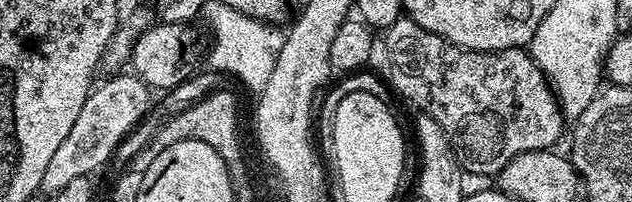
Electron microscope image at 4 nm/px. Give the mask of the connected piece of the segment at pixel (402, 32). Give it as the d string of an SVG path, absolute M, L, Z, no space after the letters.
M400 18L396 24L392 24L390 28L386 29L385 36L387 36L387 72L391 75L392 86L413 107L420 108L418 111L422 115L433 118L433 122L437 122L437 126L441 126L445 138L449 138L449 146L457 158L460 169L464 173L470 174L472 172L475 176L491 176L491 178L495 178L498 177L499 171L510 160L517 158L517 154L551 150L558 145L555 143L558 142L559 135L563 132L563 123L565 123L563 109L559 107L559 98L555 95L555 89L547 81L547 75L535 65L535 59L532 58L530 51L523 48L510 48L509 50L501 50L500 52L474 52L468 48L458 48L456 44L451 44L445 38L441 38L421 26L417 26L417 22L413 22L409 18Z

